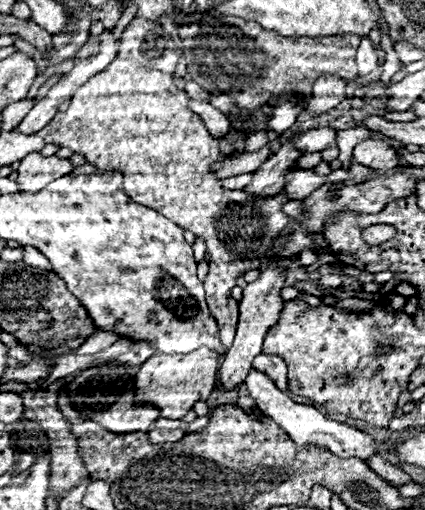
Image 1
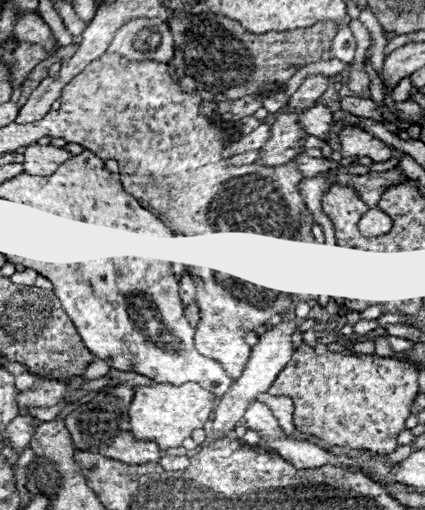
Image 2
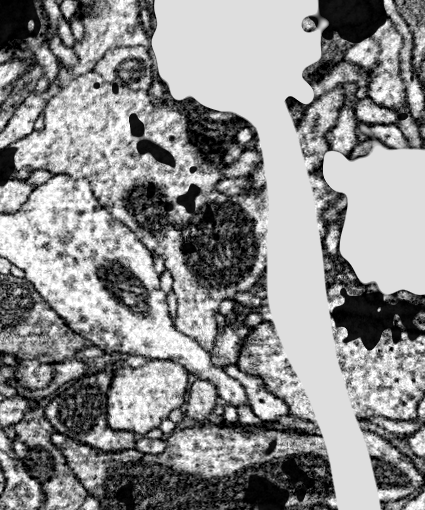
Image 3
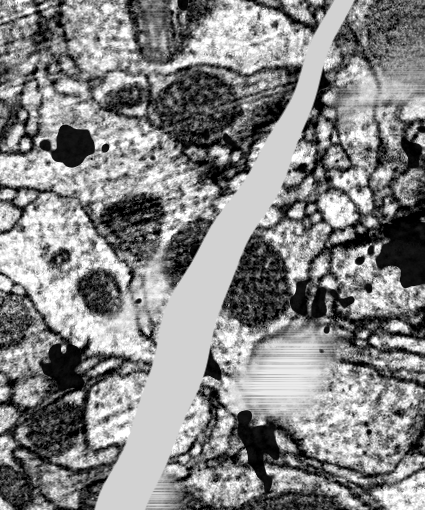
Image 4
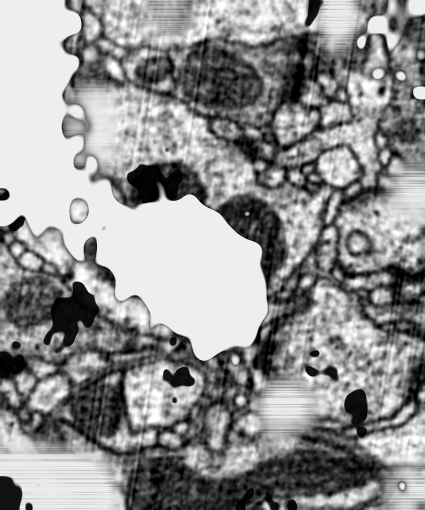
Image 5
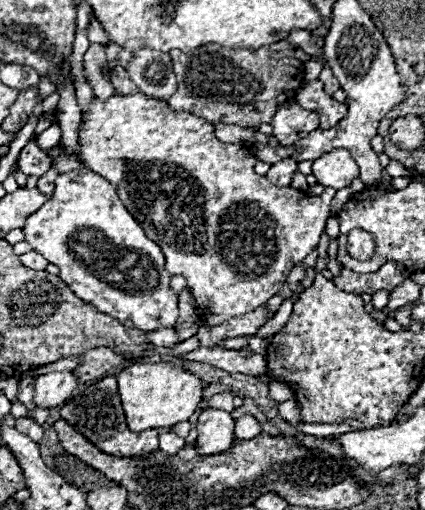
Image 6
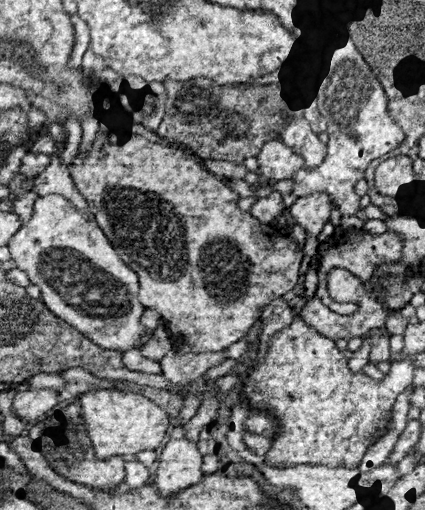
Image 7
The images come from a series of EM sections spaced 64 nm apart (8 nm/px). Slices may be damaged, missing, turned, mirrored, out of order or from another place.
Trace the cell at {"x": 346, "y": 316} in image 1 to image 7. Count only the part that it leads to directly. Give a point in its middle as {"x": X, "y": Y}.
{"x": 326, "y": 416}

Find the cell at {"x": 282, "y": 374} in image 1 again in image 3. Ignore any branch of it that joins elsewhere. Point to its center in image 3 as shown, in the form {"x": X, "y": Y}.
{"x": 264, "y": 404}

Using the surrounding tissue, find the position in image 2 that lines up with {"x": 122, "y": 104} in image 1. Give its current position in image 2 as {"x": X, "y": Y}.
{"x": 115, "y": 97}

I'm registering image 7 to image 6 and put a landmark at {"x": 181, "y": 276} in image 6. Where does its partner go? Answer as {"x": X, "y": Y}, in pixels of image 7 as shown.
{"x": 157, "y": 304}

